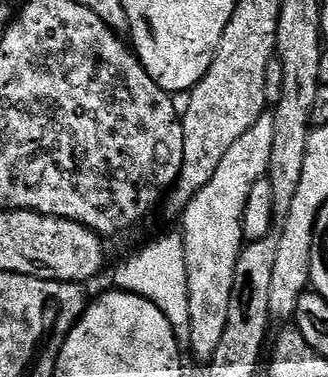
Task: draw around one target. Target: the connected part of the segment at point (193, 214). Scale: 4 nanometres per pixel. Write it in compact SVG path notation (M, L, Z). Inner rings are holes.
M267 113L232 145L232 149L224 153L224 160L204 187L189 203L182 213L183 229L180 229L185 243L185 268L188 271L189 325L186 334L193 353L202 361L208 361L214 355L220 340L224 337L224 328L228 319L228 301L231 300L232 277L236 277L236 261L244 246L242 222L244 221L244 205L248 205L248 197L252 193L252 185L256 181L267 178L272 161L272 136L274 116Z

